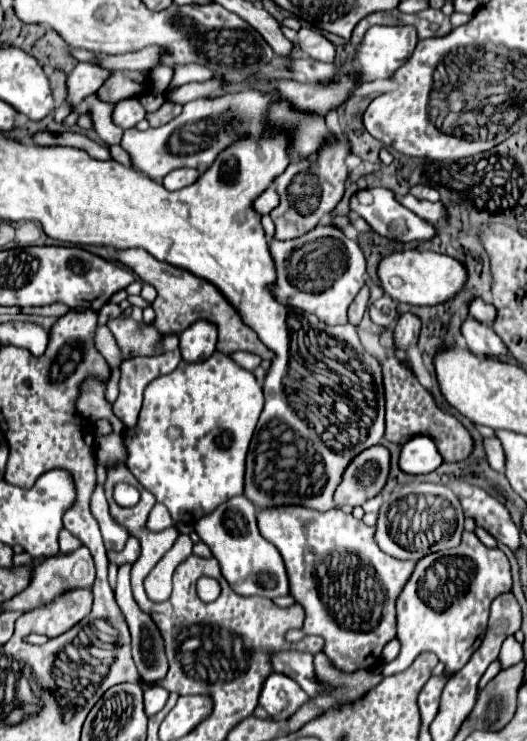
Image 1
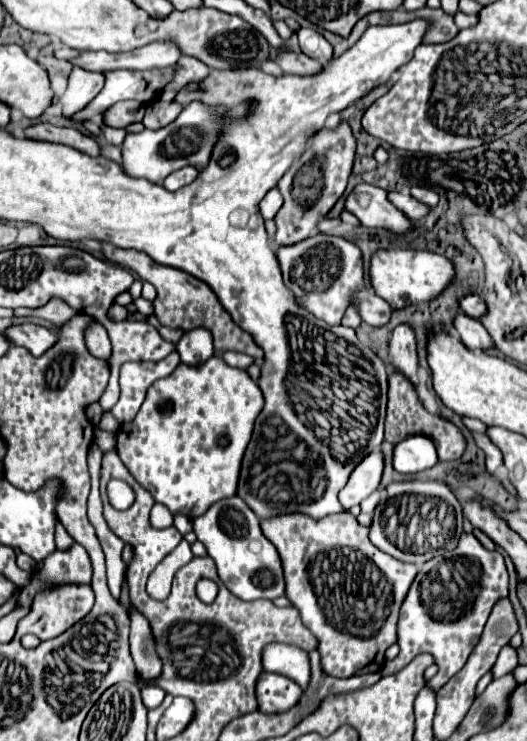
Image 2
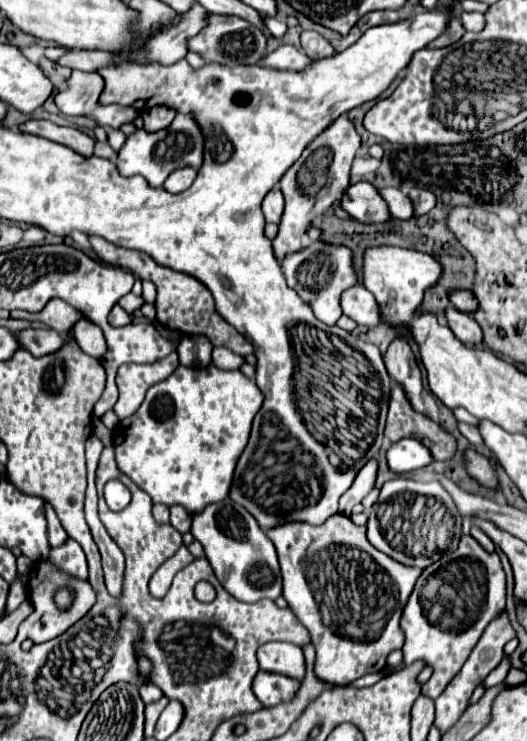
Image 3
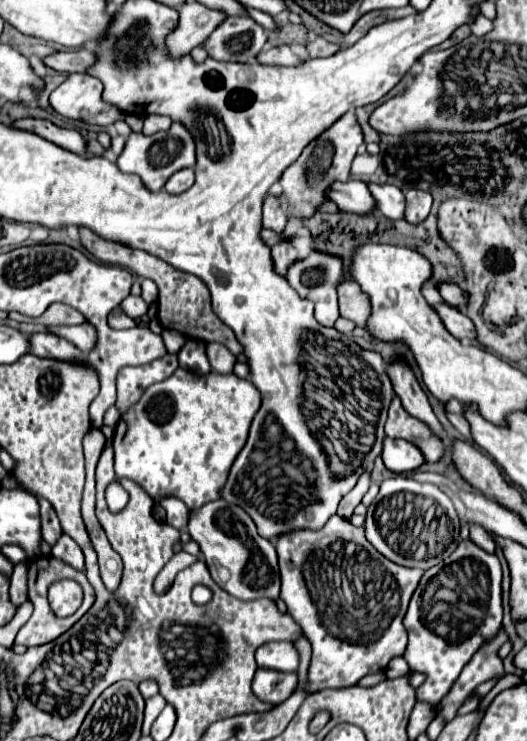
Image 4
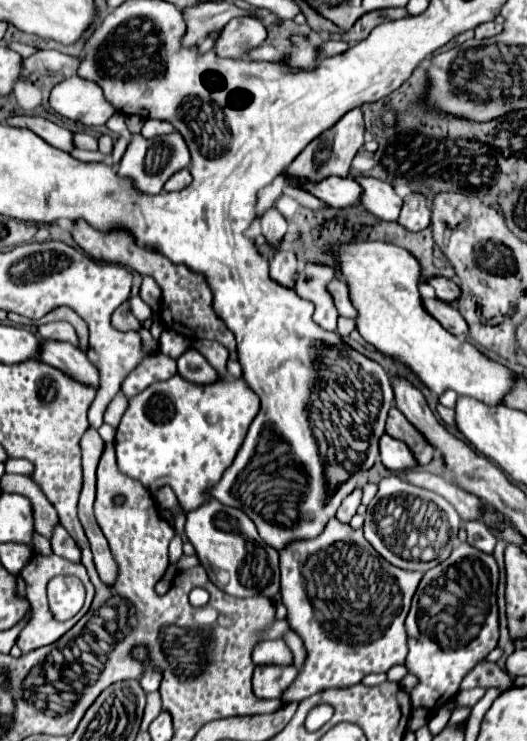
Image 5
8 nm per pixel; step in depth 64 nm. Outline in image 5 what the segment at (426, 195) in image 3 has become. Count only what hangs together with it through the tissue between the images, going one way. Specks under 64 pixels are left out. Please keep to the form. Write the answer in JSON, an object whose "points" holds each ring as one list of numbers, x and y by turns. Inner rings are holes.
{"points":[[412,192,404,198,404,206,398,218,398,224,402,224,404,228,418,232,422,228,426,228,430,224,430,204,428,198,424,194]]}

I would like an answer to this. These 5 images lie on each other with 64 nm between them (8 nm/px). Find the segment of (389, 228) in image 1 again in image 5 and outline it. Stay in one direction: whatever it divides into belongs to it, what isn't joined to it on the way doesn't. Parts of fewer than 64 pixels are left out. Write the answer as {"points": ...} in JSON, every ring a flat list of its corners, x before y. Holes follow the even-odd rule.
{"points":[[330,176,318,184,306,184,304,188,332,208,354,208,362,198,362,186,354,178]]}

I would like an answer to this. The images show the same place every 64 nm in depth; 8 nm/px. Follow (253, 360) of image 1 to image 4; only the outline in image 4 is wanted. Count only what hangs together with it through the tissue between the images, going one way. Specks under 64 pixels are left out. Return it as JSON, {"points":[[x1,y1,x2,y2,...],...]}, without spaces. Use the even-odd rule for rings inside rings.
{"points":[[206,344,206,354,212,364,212,370,220,374,230,374,234,370,234,360,236,356,230,354,230,350,222,344]]}

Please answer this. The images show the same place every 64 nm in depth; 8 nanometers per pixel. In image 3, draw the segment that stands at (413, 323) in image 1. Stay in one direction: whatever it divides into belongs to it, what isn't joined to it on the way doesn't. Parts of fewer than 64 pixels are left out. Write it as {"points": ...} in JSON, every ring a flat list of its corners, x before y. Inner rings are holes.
{"points":[[398,336,398,338,392,340,392,344,388,346,388,352,384,354,384,364,390,372,390,376,404,386,406,396,412,402,414,410,426,414,424,404,422,404,422,396,420,396,420,392,422,392,422,372,416,364,410,342,404,336]]}

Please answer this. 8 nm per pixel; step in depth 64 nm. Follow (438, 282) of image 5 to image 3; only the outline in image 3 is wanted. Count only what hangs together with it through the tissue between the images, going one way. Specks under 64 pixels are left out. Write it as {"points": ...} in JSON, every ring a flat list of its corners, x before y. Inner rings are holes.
{"points":[[468,290,450,292,450,302,454,304,454,308,458,308,460,312,466,312,466,314,474,314,478,310,478,298]]}

